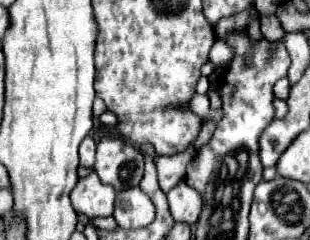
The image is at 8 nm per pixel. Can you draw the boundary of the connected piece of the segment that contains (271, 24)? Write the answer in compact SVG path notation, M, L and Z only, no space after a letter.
M273 16L271 18L261 18L261 32L269 42L277 42L285 34L285 30L281 28L281 22Z

